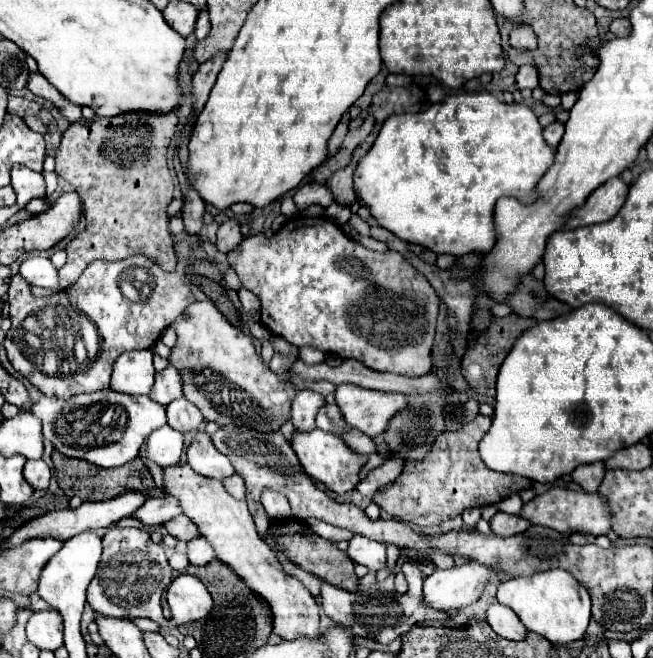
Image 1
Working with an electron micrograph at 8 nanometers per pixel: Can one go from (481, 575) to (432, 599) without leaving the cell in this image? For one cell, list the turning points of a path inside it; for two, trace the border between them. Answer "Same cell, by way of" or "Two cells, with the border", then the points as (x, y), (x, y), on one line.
Same cell, by way of (457, 585)

